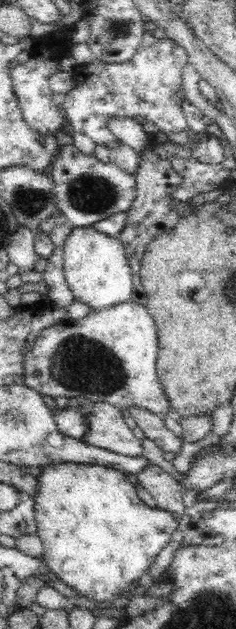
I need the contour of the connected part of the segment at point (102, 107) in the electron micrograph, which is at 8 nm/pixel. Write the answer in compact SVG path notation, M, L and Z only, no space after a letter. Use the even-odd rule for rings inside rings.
M149 26L142 37L141 47L130 61L106 63L95 59L89 64L79 64L74 69L77 82L60 104L70 121L68 130L71 133L84 133L91 137L94 143L112 149L118 140L106 126L112 117L129 117L136 121L140 121L138 117L145 117L165 133L169 141L190 148L187 145L189 125L180 106L186 99L182 86L182 69L186 67L186 63L188 52L168 37L154 37Z

